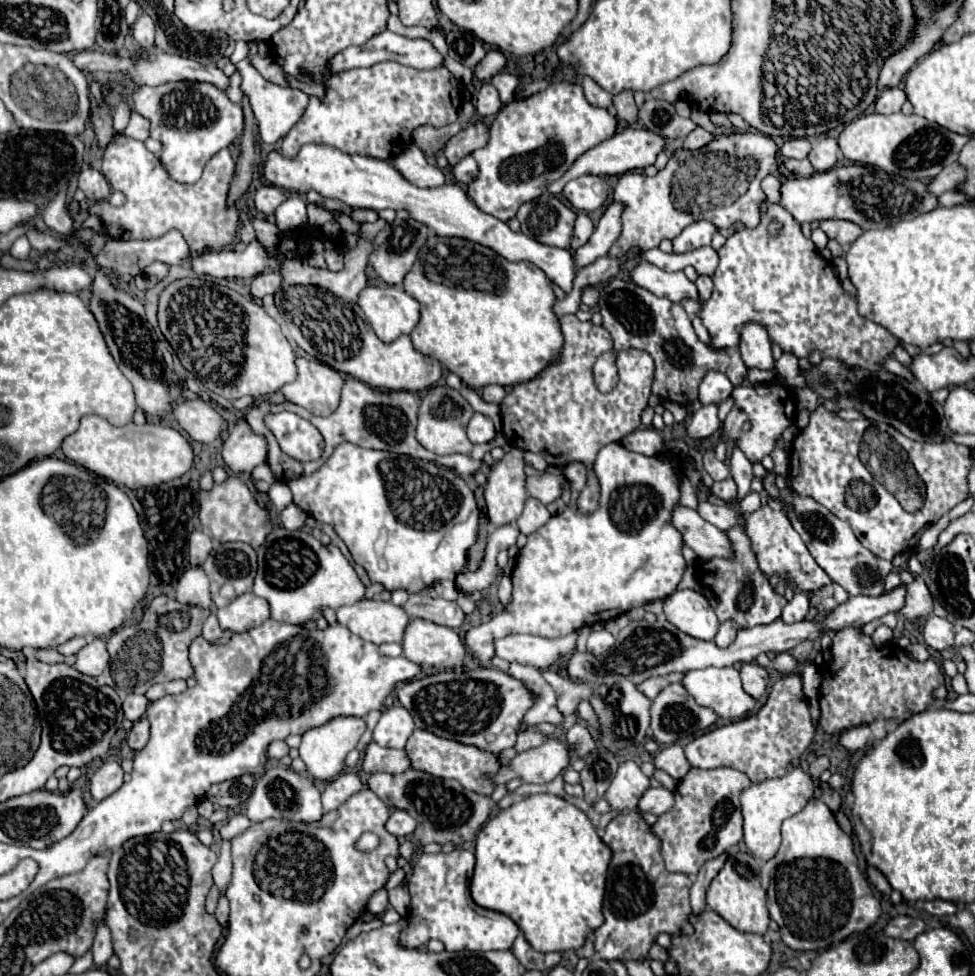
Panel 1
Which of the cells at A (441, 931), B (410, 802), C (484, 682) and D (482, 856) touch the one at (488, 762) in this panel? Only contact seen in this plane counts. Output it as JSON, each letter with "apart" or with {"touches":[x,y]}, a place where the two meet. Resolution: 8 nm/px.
{"A":"apart","B":{"touches":[451,778]},"C":{"touches":[458,741]},"D":"apart"}

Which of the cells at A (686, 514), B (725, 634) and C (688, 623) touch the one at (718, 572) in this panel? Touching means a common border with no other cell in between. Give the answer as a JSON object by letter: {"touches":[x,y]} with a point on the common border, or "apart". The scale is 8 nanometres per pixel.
{"A":{"touches":[724,558]},"B":{"touches":[733,621]},"C":{"touches":[716,615]}}

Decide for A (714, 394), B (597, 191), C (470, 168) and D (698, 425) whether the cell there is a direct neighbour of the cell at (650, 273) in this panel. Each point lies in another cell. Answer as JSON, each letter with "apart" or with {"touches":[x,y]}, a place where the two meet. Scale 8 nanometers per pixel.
{"A":"apart","B":"apart","C":"apart","D":"apart"}

